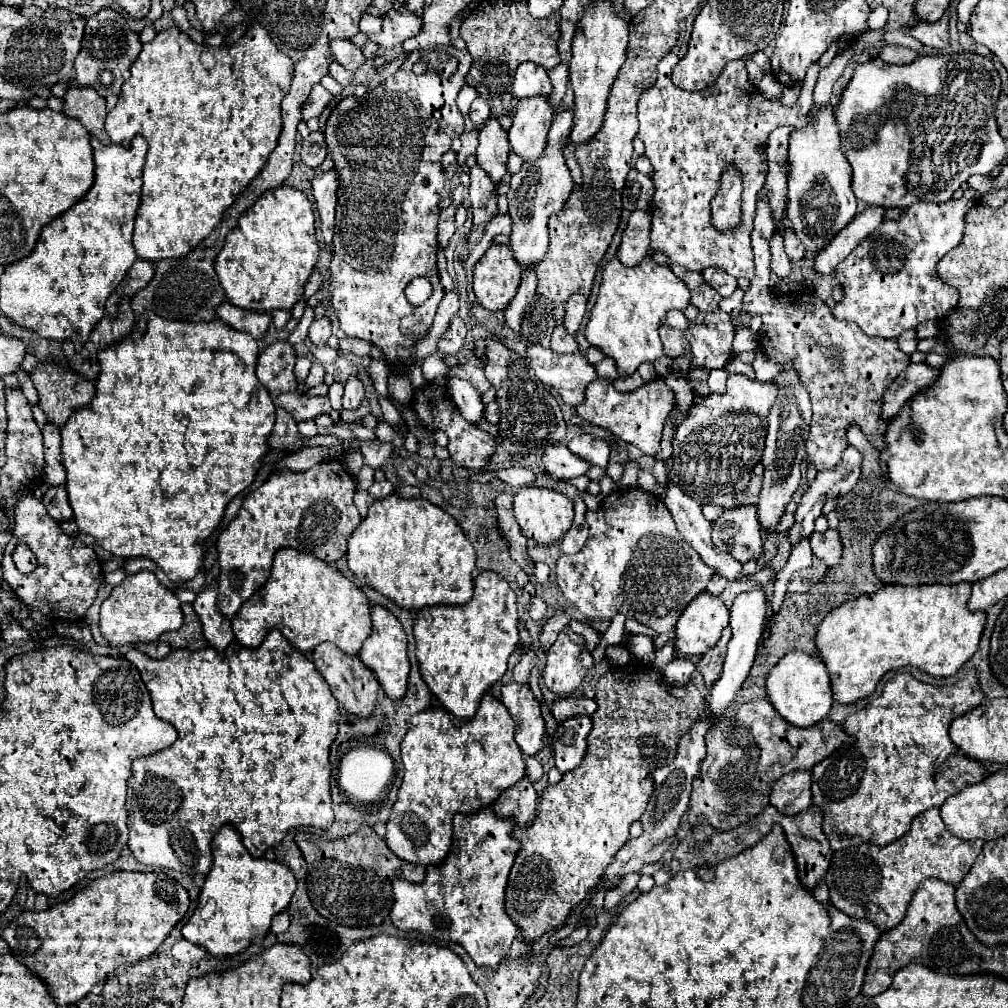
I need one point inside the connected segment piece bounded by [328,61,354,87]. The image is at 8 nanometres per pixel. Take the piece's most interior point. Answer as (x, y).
(337, 71)

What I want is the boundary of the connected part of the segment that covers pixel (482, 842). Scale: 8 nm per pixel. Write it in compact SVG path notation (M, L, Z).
M484 807L476 813L456 813L454 817L454 839L452 849L440 865L426 867L426 879L420 885L412 885L404 879L392 881L394 891L394 907L390 911L392 923L406 931L416 929L438 941L454 941L460 943L476 965L496 967L510 951L510 945L518 933L518 925L508 917L504 909L504 889L508 883L508 873L514 863L516 851L520 849L520 841L512 837L514 821L512 817L502 819L494 813L492 807Z

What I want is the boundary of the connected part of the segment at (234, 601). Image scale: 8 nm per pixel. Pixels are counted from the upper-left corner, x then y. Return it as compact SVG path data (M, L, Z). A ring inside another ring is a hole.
M336 461L318 463L316 467L294 473L272 473L256 491L242 501L238 515L218 535L216 549L220 561L218 599L220 611L232 619L240 605L264 585L268 579L274 551L280 547L294 547L298 551L314 553L322 561L334 565L346 555L346 539L358 527L360 513L352 501L356 481Z

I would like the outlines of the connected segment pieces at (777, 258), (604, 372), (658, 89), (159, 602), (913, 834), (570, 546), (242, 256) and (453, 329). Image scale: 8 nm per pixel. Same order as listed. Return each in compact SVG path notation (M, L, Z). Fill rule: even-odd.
M784 217L782 229L780 229L780 231L774 231L774 235L772 235L772 239L770 239L770 253L772 253L770 269L772 269L772 273L776 273L780 279L788 277L788 273L790 273L790 259L788 259L788 255L786 255L786 251L784 251L784 245L782 245L782 233L784 233L786 227L788 227L788 219Z
M606 357L598 363L598 375L600 377L608 377L608 379L616 379L618 373L616 373L616 363L612 361L612 357Z
M668 53L660 59L658 63L658 79L652 87L648 87L640 101L638 101L638 121L640 121L640 131L638 137L646 145L646 155L650 157L654 165L654 199L652 199L652 241L650 241L650 251L664 253L670 257L672 263L682 265L688 271L702 271L706 267L716 267L732 277L745 277L752 279L755 276L754 255L751 247L751 232L753 229L756 198L766 182L768 165L765 157L758 151L766 146L768 133L776 129L778 125L794 125L794 127L804 127L806 125L806 115L812 107L812 91L818 79L820 63L812 63L808 73L806 73L806 83L802 83L802 93L794 107L784 107L780 101L770 101L760 95L760 91L750 83L748 73L744 69L744 61L730 61L724 67L724 73L702 91L686 91L680 89L672 83L672 69L678 63L678 57L674 53ZM734 163L743 175L742 191L742 223L734 231L720 233L712 227L710 223L710 199L714 197L720 181L720 173L726 169L726 165Z
M140 571L128 575L118 587L112 589L110 597L102 603L100 609L100 633L108 639L112 647L140 641L156 641L162 633L174 631L182 625L182 607L178 597L160 585L152 571Z
M932 807L924 813L920 813L912 821L910 831L906 835L902 835L898 841L892 841L884 847L878 847L876 843L866 841L856 847L834 851L832 863L830 863L830 869L826 875L826 883L830 887L830 903L850 917L866 917L866 919L874 921L882 931L888 931L904 919L910 899L924 879L938 877L946 883L958 885L964 879L964 875L968 873L968 869L974 865L982 847L984 847L984 841L960 841L958 837L948 833L948 829L940 817L940 807Z
M578 495L574 499L574 511L576 511L574 523L568 529L568 533L560 539L560 551L562 551L562 555L574 555L574 553L578 553L586 545L586 539L588 539L588 525L584 521L586 503L584 503L582 495Z
M282 185L280 189L262 193L256 199L256 205L252 205L252 209L246 209L240 215L238 229L228 233L226 243L214 261L214 269L224 287L226 299L232 305L242 307L242 309L252 309L252 311L266 311L266 313L276 311L276 309L290 311L294 307L294 303L298 303L302 299L304 283L310 277L310 273L314 271L318 251L320 251L320 247L318 247L318 241L314 235L312 203L306 199L306 195L302 191Z
M456 317L456 319L452 319L450 329L444 333L444 337L438 341L438 347L442 351L454 355L462 347L464 337L466 337L466 325L464 325L464 321L460 317Z

